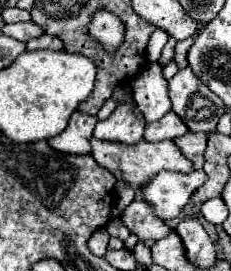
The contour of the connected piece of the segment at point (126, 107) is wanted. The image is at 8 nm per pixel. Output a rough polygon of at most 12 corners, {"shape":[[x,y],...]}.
{"shape":[[121,88],[121,102],[107,120],[97,122],[99,140],[135,144],[147,122]]}

